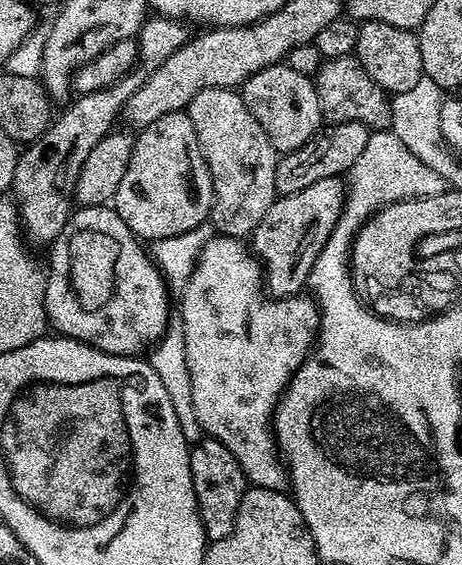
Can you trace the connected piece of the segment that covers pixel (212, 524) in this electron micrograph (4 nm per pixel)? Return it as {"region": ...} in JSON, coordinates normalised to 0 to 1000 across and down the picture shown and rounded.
{"region":[[[452,772],[411,789],[411,834],[446,950],[455,959],[485,956],[485,949],[502,942],[502,927],[511,927],[511,906],[537,864],[532,837],[519,828],[511,807],[494,800],[494,793]]]}

